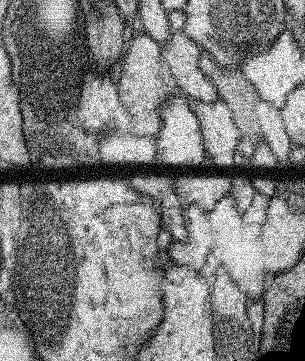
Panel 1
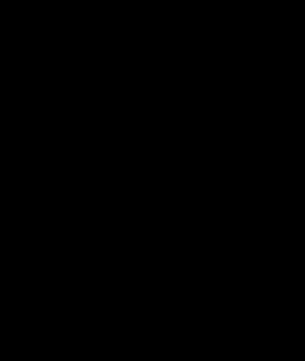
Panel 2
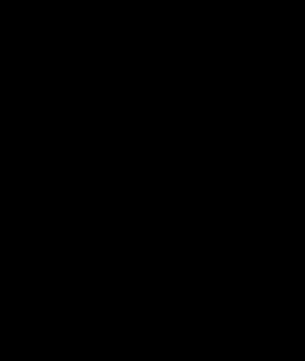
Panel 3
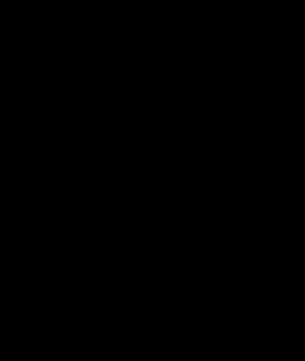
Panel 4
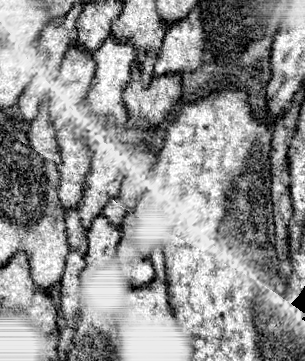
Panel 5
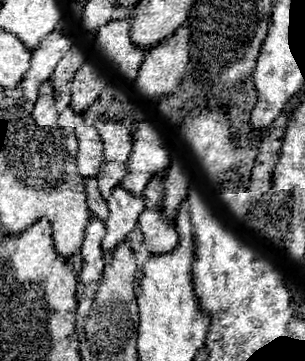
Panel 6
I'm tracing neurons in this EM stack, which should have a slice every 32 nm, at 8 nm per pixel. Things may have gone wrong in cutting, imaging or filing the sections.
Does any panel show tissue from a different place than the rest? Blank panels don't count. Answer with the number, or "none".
none

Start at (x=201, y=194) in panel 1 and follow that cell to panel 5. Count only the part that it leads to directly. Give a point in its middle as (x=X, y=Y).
(x=103, y=182)

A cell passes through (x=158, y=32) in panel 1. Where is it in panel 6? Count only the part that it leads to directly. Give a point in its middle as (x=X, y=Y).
(x=98, y=12)

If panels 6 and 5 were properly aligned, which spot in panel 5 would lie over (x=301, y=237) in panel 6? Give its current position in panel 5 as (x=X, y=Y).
(x=287, y=202)

